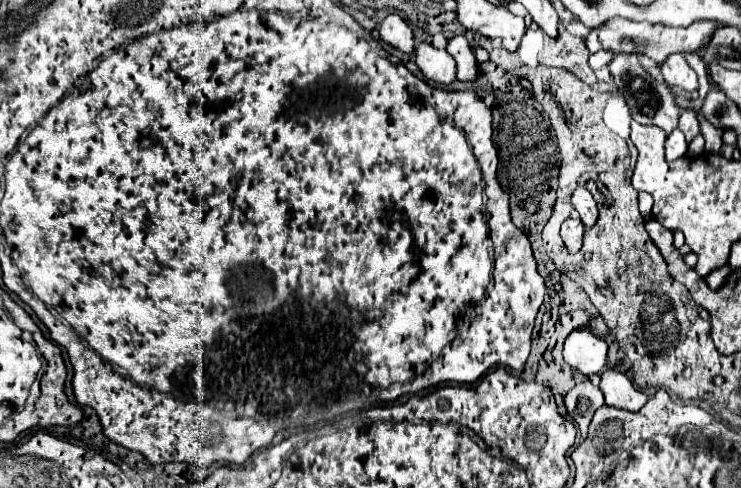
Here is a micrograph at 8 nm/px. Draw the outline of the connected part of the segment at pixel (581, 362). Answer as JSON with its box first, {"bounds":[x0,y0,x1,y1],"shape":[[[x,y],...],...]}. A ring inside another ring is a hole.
{"bounds":[564,329,608,377],"shape":[[[576,329],[564,343],[566,363],[580,371],[584,377],[592,377],[604,369],[608,345],[598,339],[590,329]]]}

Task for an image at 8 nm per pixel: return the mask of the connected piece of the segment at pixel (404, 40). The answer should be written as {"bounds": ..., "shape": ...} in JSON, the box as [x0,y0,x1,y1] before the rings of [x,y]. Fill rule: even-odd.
{"bounds":[380,15,416,55],"shape":[[[388,15],[382,25],[380,25],[380,37],[384,43],[392,45],[394,49],[412,55],[416,41],[414,41],[414,33],[410,29],[410,25],[400,17],[400,15]]]}

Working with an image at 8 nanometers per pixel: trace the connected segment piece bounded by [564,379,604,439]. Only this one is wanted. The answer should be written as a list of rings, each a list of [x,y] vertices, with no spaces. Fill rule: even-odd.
[[[586,379],[566,393],[564,403],[566,403],[566,413],[578,423],[578,429],[580,429],[582,437],[586,439],[592,415],[596,413],[596,409],[600,409],[604,405],[604,395],[602,395],[600,387],[592,385]]]

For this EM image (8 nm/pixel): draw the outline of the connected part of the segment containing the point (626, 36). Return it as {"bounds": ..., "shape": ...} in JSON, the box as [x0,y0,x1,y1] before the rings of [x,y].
{"bounds":[586,17,702,65],"shape":[[[616,17],[608,21],[608,25],[600,25],[600,29],[592,29],[586,37],[586,47],[590,53],[596,51],[612,51],[612,53],[636,53],[636,55],[648,55],[658,65],[662,65],[668,55],[672,53],[698,53],[702,49],[702,21],[692,23],[690,27],[666,27],[666,25],[654,25],[654,23],[636,23],[622,17]]]}

